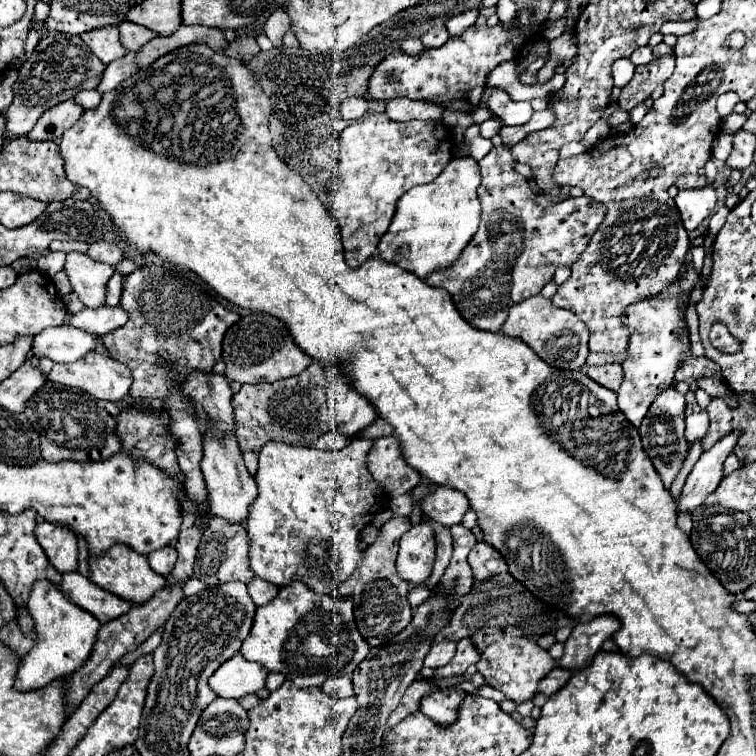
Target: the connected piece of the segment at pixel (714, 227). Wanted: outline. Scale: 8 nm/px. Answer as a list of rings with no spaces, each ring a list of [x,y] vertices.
[[[721,207],[721,209],[717,209],[717,211],[711,215],[711,219],[709,219],[709,233],[711,233],[711,235],[717,235],[717,233],[719,233],[719,229],[723,227],[723,223],[725,223],[725,219],[727,219],[727,215],[729,215],[729,207]]]

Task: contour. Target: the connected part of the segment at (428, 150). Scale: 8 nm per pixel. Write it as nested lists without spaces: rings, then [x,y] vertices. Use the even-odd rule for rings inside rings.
[[[367,113],[365,119],[343,129],[335,187],[329,191],[329,213],[335,219],[349,267],[359,267],[377,253],[383,233],[389,229],[397,199],[415,185],[429,183],[453,157],[455,141],[447,137],[443,121],[391,121],[385,113]]]

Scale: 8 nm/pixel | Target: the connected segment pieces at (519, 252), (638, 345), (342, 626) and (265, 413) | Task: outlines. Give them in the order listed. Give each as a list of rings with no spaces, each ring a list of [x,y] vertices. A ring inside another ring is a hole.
[[[499,145],[493,147],[481,161],[481,185],[479,185],[479,199],[481,199],[481,223],[473,239],[467,243],[467,247],[461,251],[459,259],[449,265],[447,269],[433,271],[425,281],[435,287],[443,287],[449,291],[449,295],[455,301],[455,307],[459,313],[477,329],[483,331],[501,331],[501,325],[505,323],[507,309],[513,303],[519,303],[523,299],[529,299],[537,295],[545,283],[553,279],[553,273],[559,265],[571,265],[577,261],[577,257],[583,253],[587,247],[591,233],[599,227],[605,215],[605,207],[597,201],[591,201],[589,197],[571,197],[559,203],[547,201],[541,195],[533,191],[529,181],[521,177],[513,167],[515,159],[511,155],[509,145]]]
[[[679,279],[669,283],[661,295],[653,295],[653,299],[641,299],[633,303],[633,307],[625,309],[621,315],[621,323],[629,329],[629,349],[623,365],[623,383],[617,391],[619,409],[625,411],[625,417],[639,427],[645,413],[649,411],[653,399],[665,391],[665,387],[673,387],[673,375],[681,365],[681,359],[689,353],[689,331],[685,325],[685,309],[683,309],[683,291]]]
[[[301,581],[281,587],[271,603],[257,607],[251,633],[241,645],[245,659],[257,661],[269,671],[283,673],[297,687],[321,687],[329,675],[353,673],[367,651],[369,645],[355,627],[353,599],[319,595]],[[311,635],[317,635],[315,645],[307,641]]]
[[[313,361],[303,373],[297,377],[281,379],[275,383],[257,383],[257,385],[243,385],[237,395],[233,395],[233,413],[235,413],[235,427],[239,447],[243,451],[245,467],[251,475],[257,471],[257,457],[259,449],[269,441],[285,441],[293,445],[311,445],[319,435],[333,431],[335,421],[331,417],[327,405],[327,375],[323,367]]]

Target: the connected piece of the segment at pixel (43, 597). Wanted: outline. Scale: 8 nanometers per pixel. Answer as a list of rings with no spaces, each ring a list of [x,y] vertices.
[[[35,581],[29,599],[29,613],[35,619],[37,641],[29,655],[21,661],[21,667],[15,677],[15,687],[19,691],[41,689],[57,677],[67,677],[75,669],[79,669],[89,657],[93,643],[97,639],[97,631],[101,623],[89,615],[85,609],[77,607],[71,599],[63,595],[57,583],[53,581]]]

